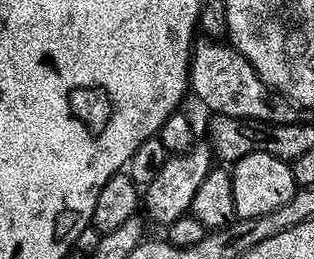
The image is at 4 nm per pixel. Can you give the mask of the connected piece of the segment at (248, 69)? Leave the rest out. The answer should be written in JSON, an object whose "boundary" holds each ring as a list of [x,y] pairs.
{"boundary":[[[195,45],[192,50],[192,69],[189,81],[192,83],[192,94],[195,94],[200,101],[206,106],[211,106],[211,111],[226,112],[231,108],[229,106],[239,106],[242,110],[254,110],[254,114],[258,120],[266,120],[270,114],[270,110],[266,107],[267,87],[262,85],[262,81],[258,79],[258,74],[252,68],[252,64],[233,45],[226,46],[198,46]]]}

